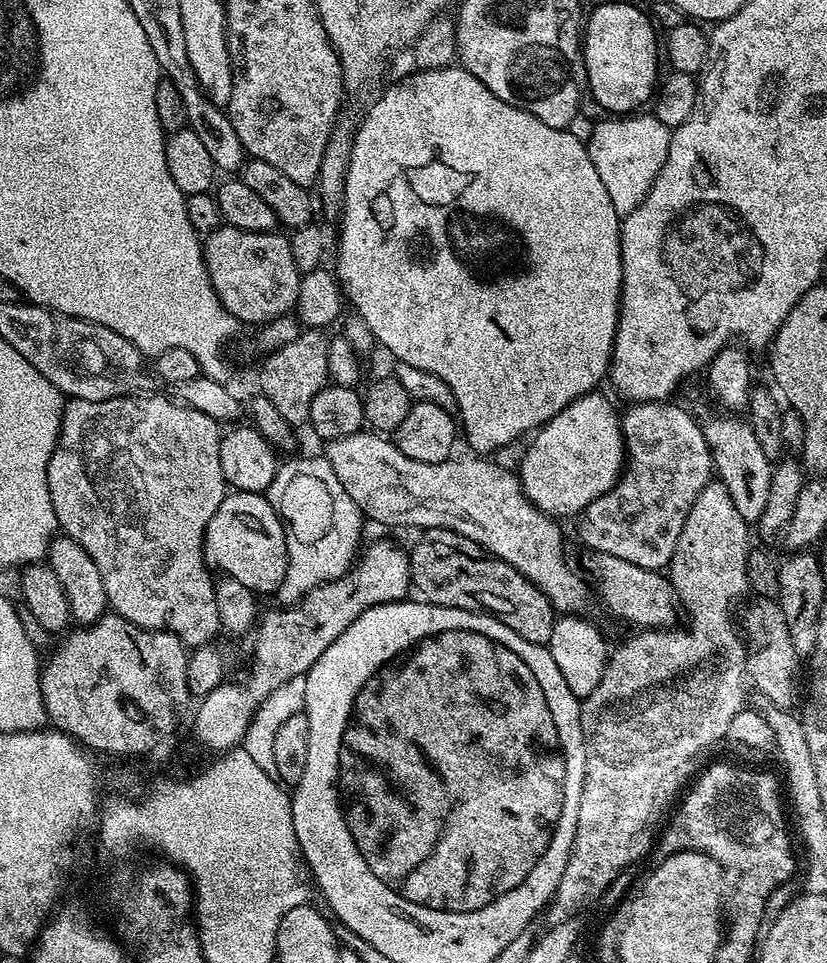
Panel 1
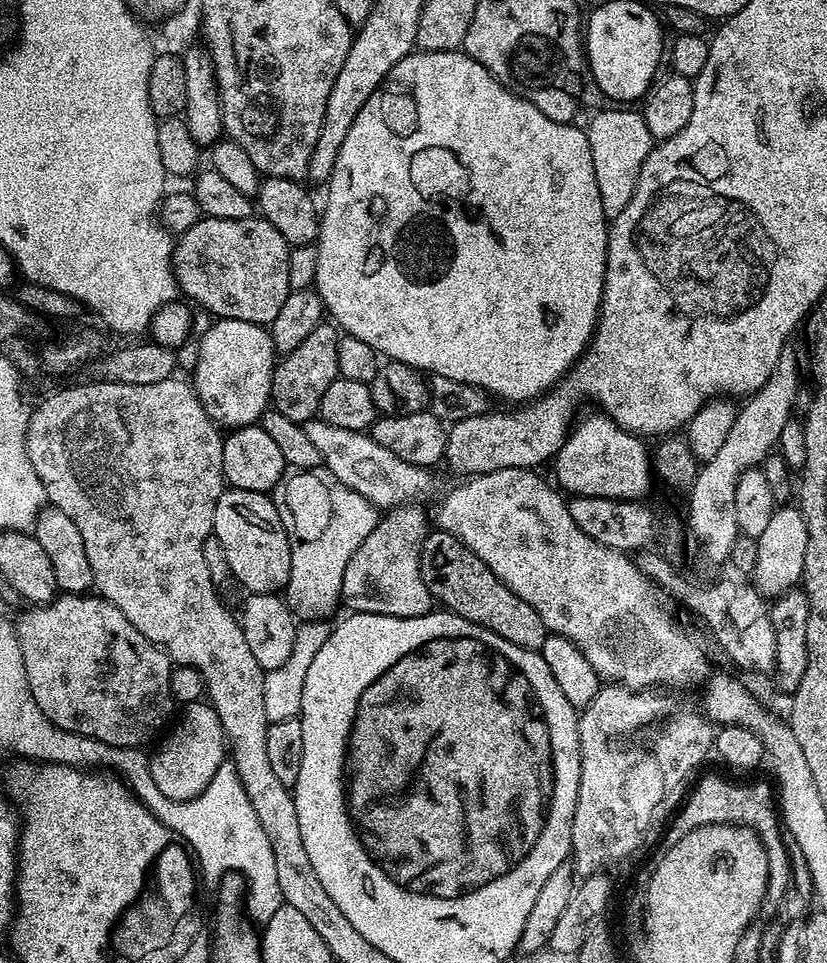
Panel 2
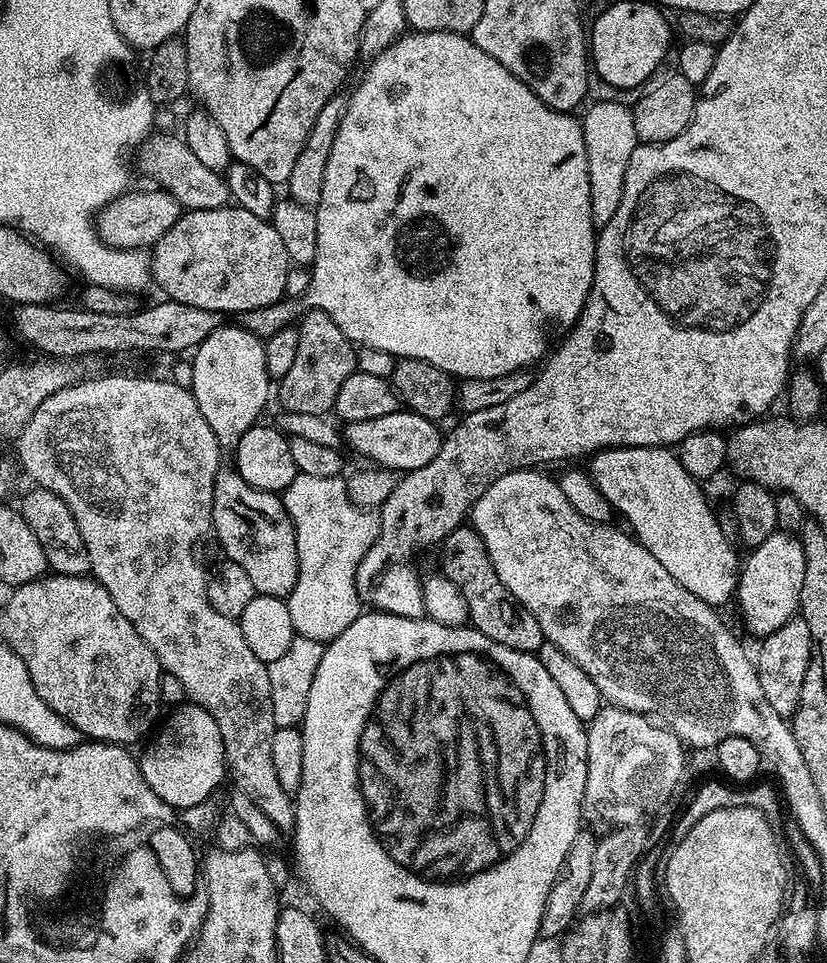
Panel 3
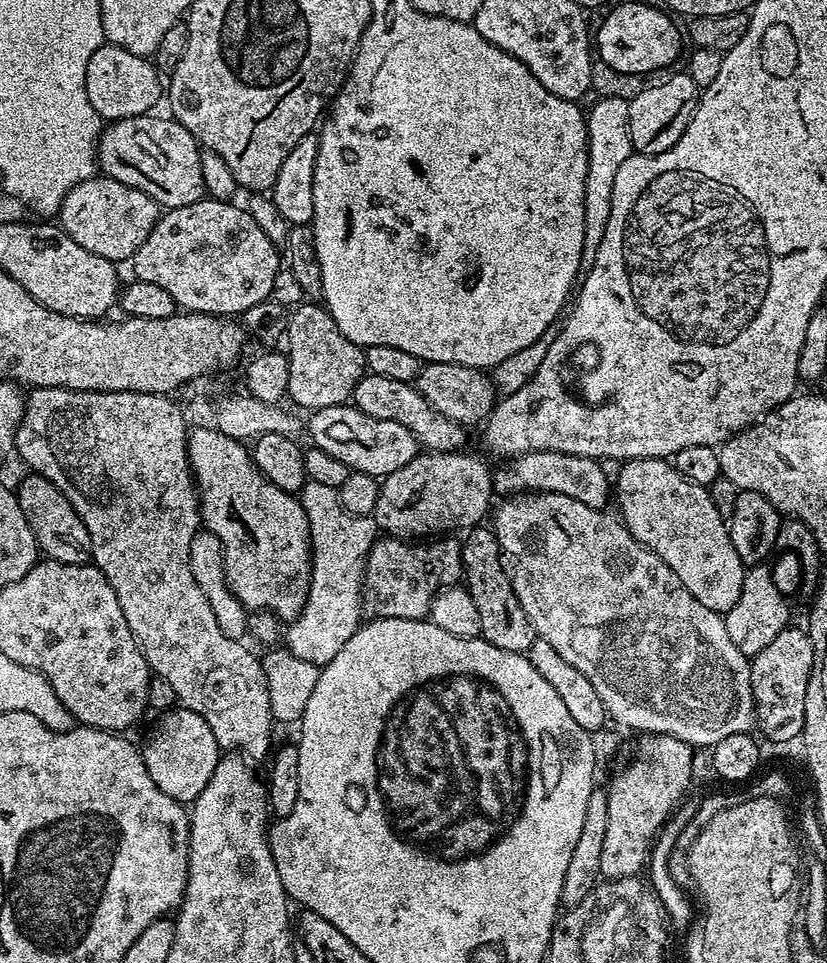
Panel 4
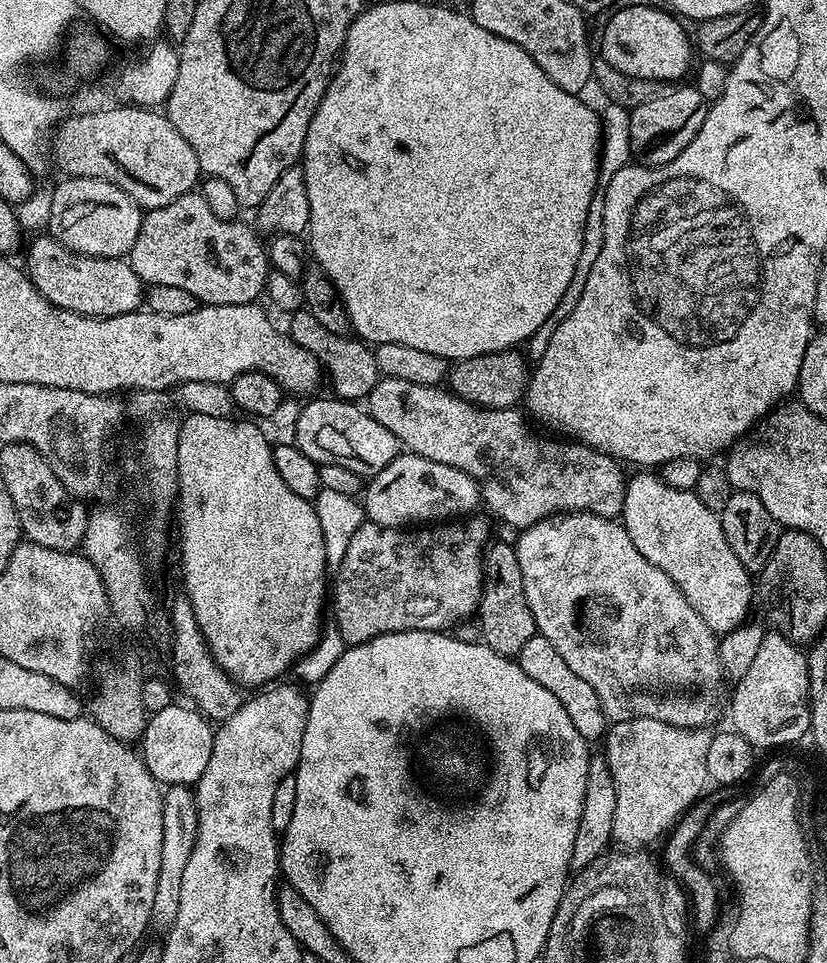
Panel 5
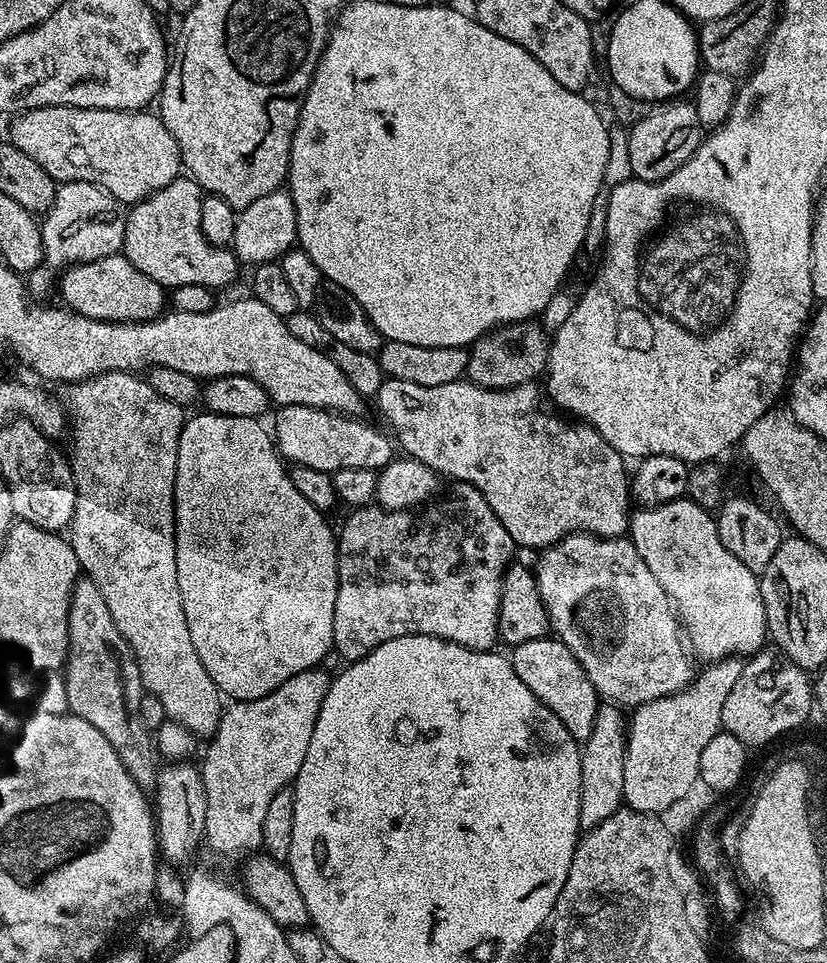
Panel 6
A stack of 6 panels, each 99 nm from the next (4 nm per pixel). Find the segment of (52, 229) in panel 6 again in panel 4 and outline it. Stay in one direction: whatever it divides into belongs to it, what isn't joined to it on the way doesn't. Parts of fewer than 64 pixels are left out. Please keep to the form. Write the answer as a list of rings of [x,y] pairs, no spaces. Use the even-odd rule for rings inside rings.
[[[97,174],[68,191],[58,213],[58,224],[78,242],[78,246],[82,246],[82,250],[109,258],[121,256],[128,262],[138,246],[150,238],[150,230],[154,230],[161,211],[161,205],[142,194],[142,190],[134,190],[109,176]]]

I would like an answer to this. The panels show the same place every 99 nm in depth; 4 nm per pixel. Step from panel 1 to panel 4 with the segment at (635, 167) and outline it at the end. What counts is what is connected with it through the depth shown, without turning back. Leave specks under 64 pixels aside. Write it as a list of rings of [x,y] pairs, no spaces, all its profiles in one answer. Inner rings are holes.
[[[606,96],[600,99],[587,116],[588,158],[585,197],[583,198],[583,246],[581,273],[588,272],[597,258],[598,247],[602,244],[606,222],[610,218],[610,199],[613,194],[614,177],[626,158],[633,155],[629,130],[629,104],[625,97]]]

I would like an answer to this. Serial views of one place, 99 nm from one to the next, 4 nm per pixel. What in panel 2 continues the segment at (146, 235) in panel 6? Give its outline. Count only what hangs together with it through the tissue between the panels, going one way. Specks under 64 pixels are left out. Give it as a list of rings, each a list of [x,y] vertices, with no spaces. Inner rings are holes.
[[[204,216],[194,226],[190,226],[190,230],[179,233],[178,239],[175,241],[172,252],[172,269],[176,275],[176,287],[181,293],[184,292],[189,296],[187,299],[193,305],[201,304],[208,312],[213,312],[213,317],[224,319],[241,319],[244,322],[252,322],[260,325],[271,325],[274,318],[278,318],[278,310],[282,310],[282,302],[286,302],[288,293],[288,253],[290,245],[282,238],[282,234],[278,234],[278,230],[274,230],[274,226],[270,226],[270,222],[266,222],[262,218],[249,218],[247,220],[231,220],[230,218],[214,218],[213,216]]]

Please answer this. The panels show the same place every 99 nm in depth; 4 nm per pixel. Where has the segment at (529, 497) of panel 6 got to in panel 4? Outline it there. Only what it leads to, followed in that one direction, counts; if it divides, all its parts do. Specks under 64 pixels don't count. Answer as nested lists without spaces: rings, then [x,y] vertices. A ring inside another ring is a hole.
[[[365,374],[358,386],[354,386],[351,403],[362,414],[370,414],[370,418],[382,418],[386,422],[399,422],[401,426],[406,426],[406,430],[410,430],[410,434],[414,434],[417,442],[427,451],[459,452],[465,447],[465,425],[454,422],[446,418],[446,414],[434,410],[434,406],[430,406],[430,402],[422,398],[420,391],[412,384],[394,382],[394,378]],[[528,452],[524,456],[509,459],[505,468],[496,468],[494,488],[501,497],[511,498],[517,494],[553,492],[566,494],[566,498],[578,498],[591,508],[607,509],[610,504],[610,476],[603,472],[601,461],[571,456],[561,452]]]

